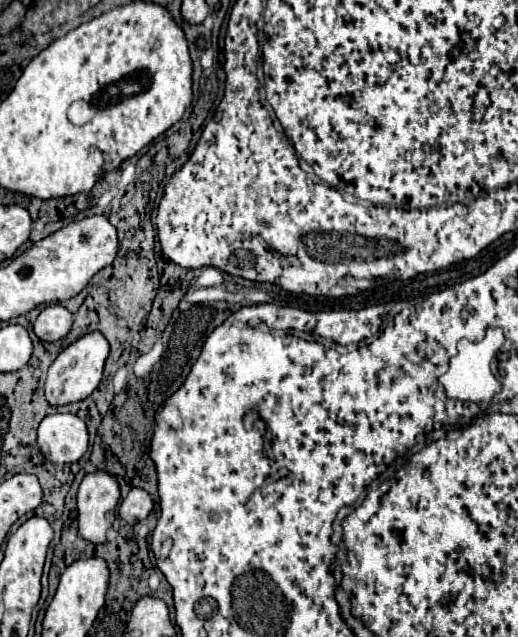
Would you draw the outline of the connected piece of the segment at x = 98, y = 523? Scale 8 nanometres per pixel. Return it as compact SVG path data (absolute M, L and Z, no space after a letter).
M104 471L90 473L78 489L78 533L92 545L106 543L106 533L116 517L120 489L114 477Z

